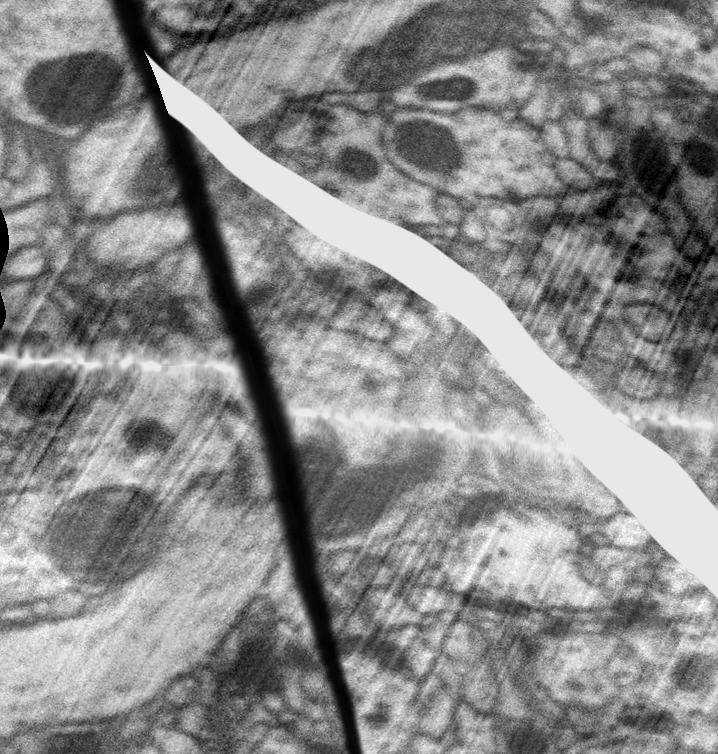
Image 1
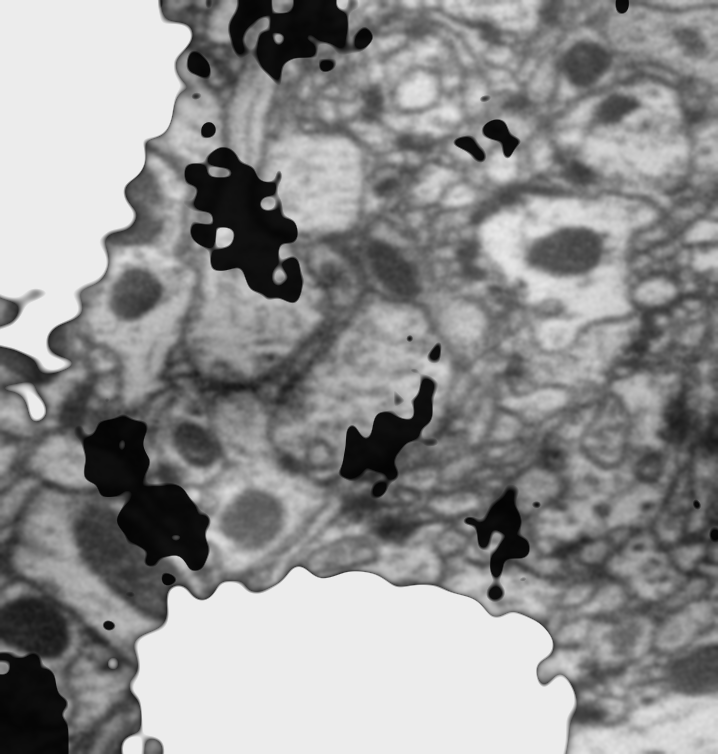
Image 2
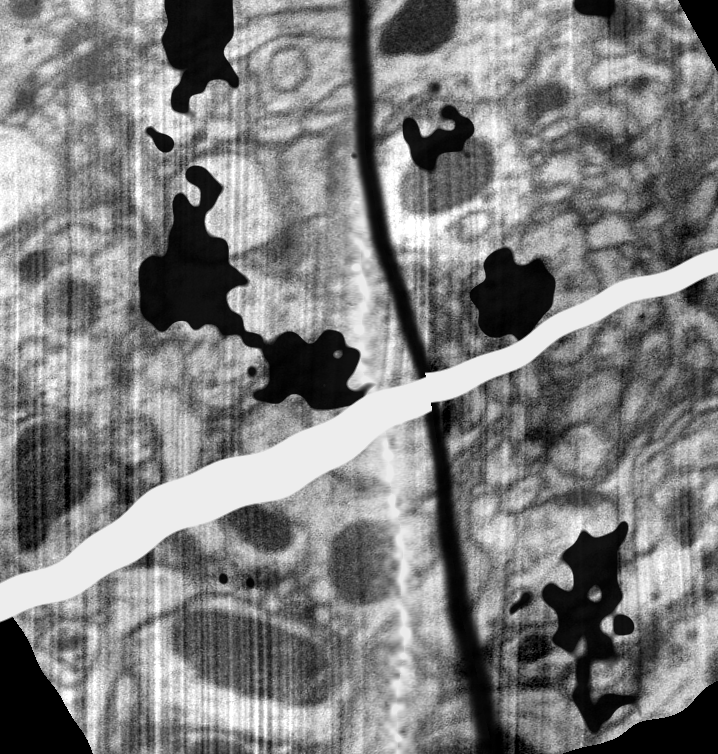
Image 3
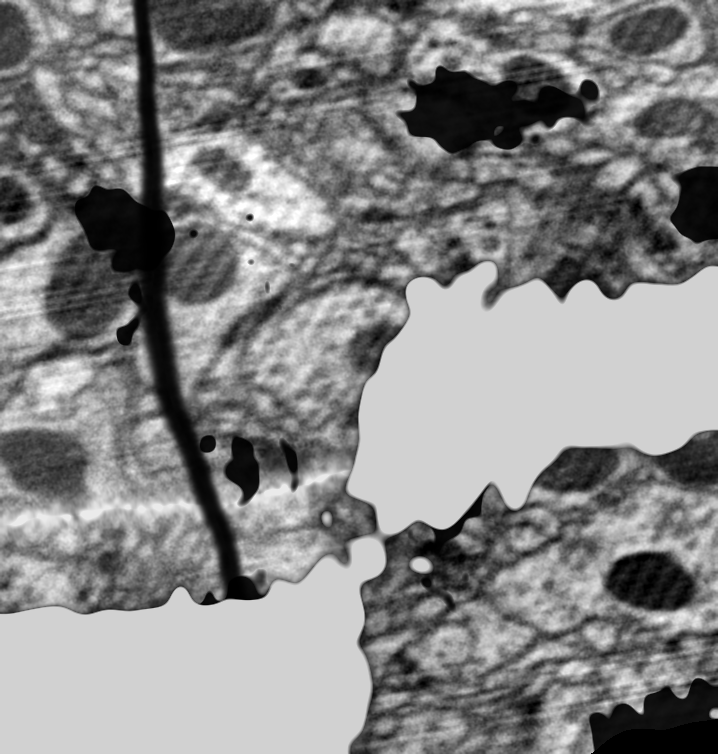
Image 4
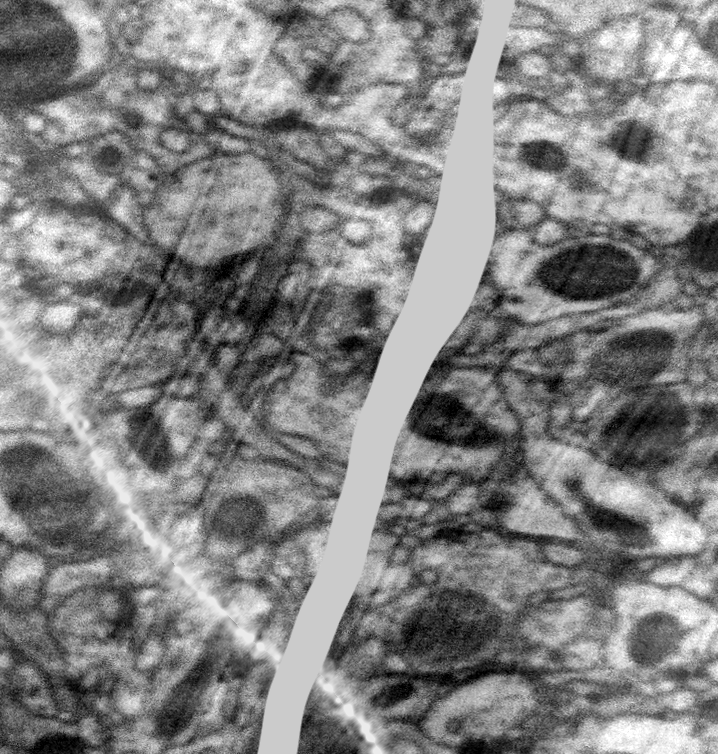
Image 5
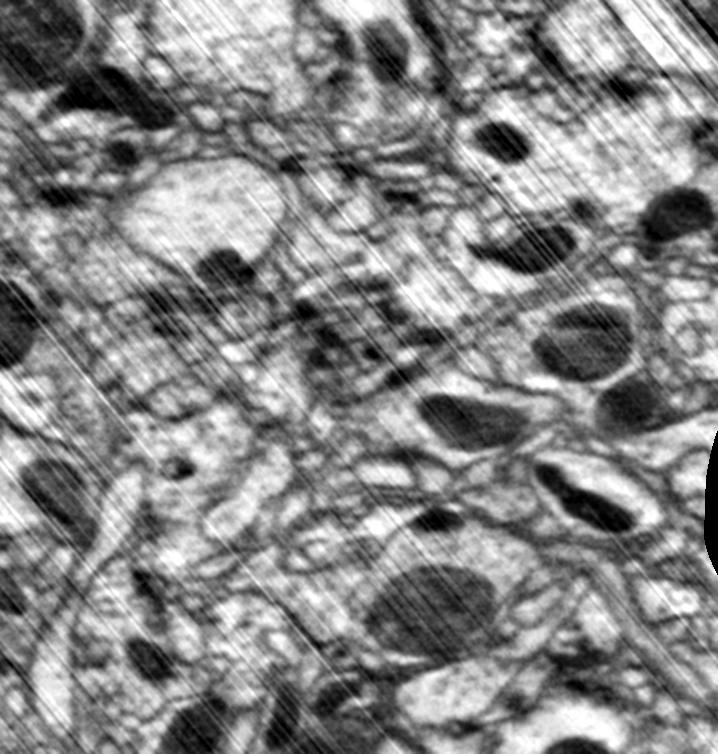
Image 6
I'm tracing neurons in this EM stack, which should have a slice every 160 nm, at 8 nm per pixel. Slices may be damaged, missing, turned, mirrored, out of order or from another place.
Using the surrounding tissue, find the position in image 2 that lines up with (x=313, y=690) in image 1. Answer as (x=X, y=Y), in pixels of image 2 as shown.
(x=343, y=80)

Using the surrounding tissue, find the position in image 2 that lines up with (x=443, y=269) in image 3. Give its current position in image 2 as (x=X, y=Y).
(x=508, y=331)

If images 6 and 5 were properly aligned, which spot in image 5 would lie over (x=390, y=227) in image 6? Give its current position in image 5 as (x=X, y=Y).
(x=369, y=229)

